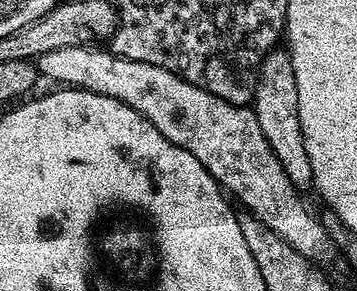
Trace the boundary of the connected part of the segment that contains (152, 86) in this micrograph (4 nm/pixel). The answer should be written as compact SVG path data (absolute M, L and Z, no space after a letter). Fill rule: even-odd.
M97 45L55 49L46 55L38 55L35 62L38 72L44 78L46 75L54 79L57 82L54 84L118 99L147 117L167 141L198 158L222 190L239 205L241 203L244 210L313 263L326 265L336 257L335 245L318 218L309 215L300 197L302 194L291 185L250 106L223 101L159 65L124 59Z

